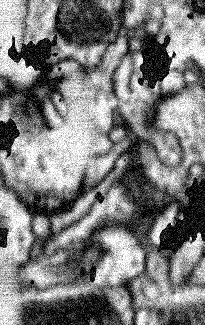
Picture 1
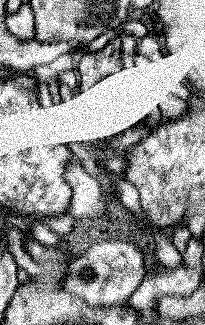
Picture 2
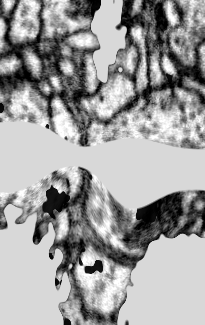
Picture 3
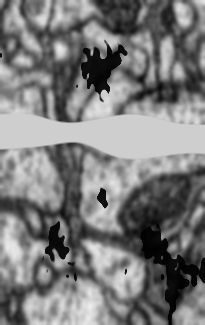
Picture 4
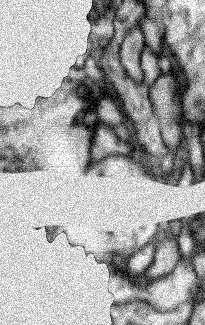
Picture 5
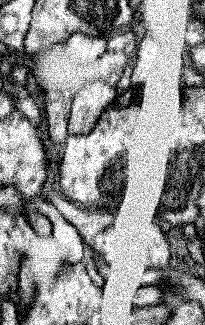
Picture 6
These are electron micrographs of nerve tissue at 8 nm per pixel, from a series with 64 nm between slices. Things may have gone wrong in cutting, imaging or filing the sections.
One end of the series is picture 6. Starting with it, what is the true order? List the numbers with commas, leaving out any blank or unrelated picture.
6, 4, 3, 2, 1, 5

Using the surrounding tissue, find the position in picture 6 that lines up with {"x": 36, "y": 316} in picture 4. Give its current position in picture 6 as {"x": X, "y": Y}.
{"x": 20, "y": 299}

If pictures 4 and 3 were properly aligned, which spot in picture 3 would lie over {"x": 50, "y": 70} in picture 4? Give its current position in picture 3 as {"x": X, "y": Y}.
{"x": 46, "y": 73}

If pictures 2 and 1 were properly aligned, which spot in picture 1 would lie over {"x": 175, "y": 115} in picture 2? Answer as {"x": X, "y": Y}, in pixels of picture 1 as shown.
{"x": 176, "y": 89}

